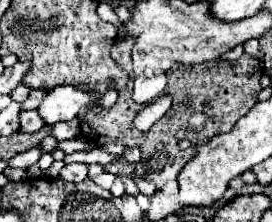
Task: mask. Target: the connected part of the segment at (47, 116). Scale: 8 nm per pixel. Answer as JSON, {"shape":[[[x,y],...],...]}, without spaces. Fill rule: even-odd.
{"shape":[[[57,85],[47,91],[37,113],[47,125],[55,125],[59,121],[71,121],[77,117],[85,105],[95,103],[99,99],[93,91],[83,91],[73,85]]]}

